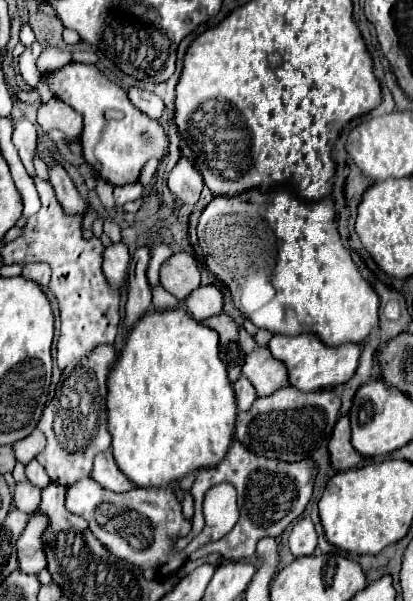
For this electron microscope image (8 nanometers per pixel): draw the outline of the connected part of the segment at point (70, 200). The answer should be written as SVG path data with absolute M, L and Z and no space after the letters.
M53 163L49 167L49 175L51 175L51 185L53 185L57 199L59 199L61 207L65 209L65 213L85 215L89 211L89 203L79 195L71 177L67 175L67 171L59 163Z

